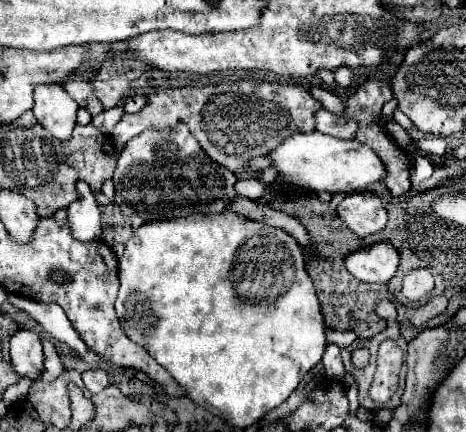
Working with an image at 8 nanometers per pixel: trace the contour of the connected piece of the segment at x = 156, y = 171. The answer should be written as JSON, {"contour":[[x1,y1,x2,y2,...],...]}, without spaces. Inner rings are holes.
{"contour":[[176,124,174,128,154,130,148,128,136,138,128,140,124,152,118,158,116,170,114,170,114,202,120,206,124,216,140,214,146,222,160,220,160,218,176,218,176,216,188,216,188,214,214,214,224,212,232,200,236,198,234,184,238,178,228,168,212,162,206,152,198,146,196,138,190,134,186,124]]}

